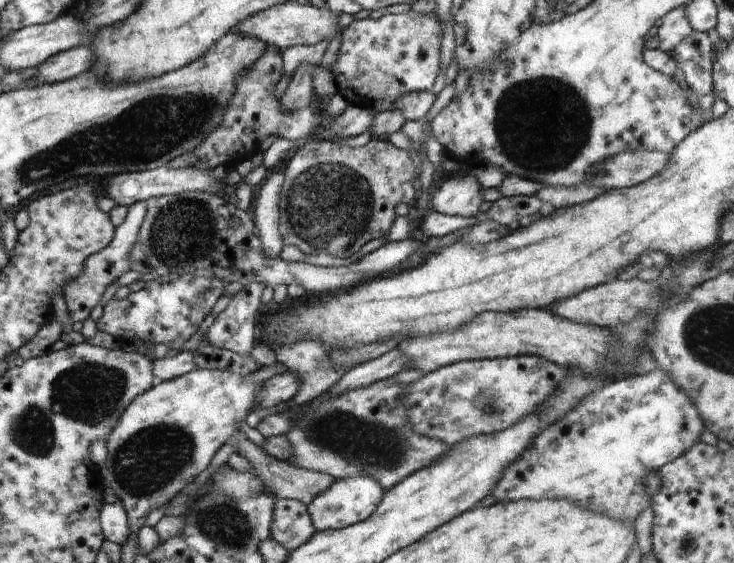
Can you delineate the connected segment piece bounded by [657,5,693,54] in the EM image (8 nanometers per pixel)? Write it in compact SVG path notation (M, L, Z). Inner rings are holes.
M684 5L668 12L668 15L662 18L662 26L657 34L660 40L659 49L671 54L673 49L692 32L693 29L686 17Z

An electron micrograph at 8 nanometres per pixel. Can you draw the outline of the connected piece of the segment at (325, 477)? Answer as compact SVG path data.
M237 431L230 438L230 442L235 446L236 452L250 461L260 481L274 493L276 499L296 500L307 506L314 498L325 492L336 480L328 474L321 474L317 471L297 467L288 461L274 459L264 449L250 441L241 431Z

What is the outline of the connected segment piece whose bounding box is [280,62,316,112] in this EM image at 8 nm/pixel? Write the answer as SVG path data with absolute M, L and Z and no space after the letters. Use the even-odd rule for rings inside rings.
M306 62L298 66L286 93L280 99L284 111L292 112L309 106L311 96L315 94L312 86L314 68L316 65Z

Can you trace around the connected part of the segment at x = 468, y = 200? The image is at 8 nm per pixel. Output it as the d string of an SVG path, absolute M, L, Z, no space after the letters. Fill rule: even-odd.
M466 172L452 175L452 179L434 191L428 208L444 215L474 218L480 211L479 205L483 200L480 190L483 188L475 177Z

